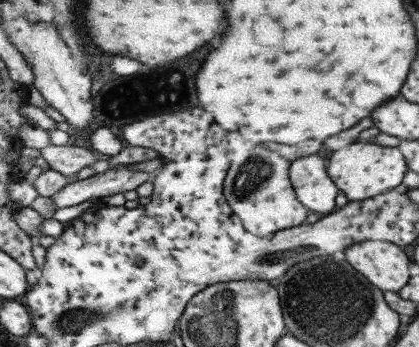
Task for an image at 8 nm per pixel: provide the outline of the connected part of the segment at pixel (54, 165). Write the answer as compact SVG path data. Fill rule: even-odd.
M48 145L39 150L41 156L47 161L50 168L65 174L70 178L70 183L76 182L76 172L96 162L92 151L72 145Z

